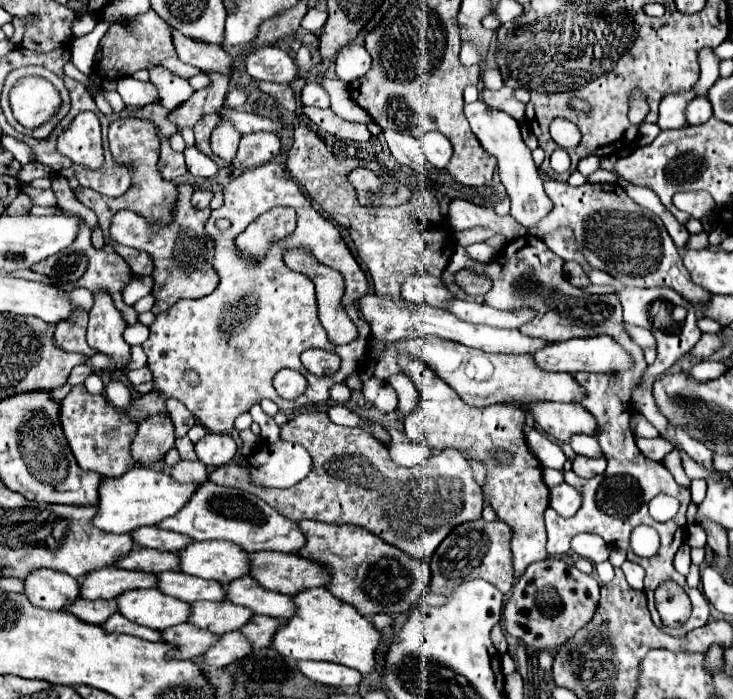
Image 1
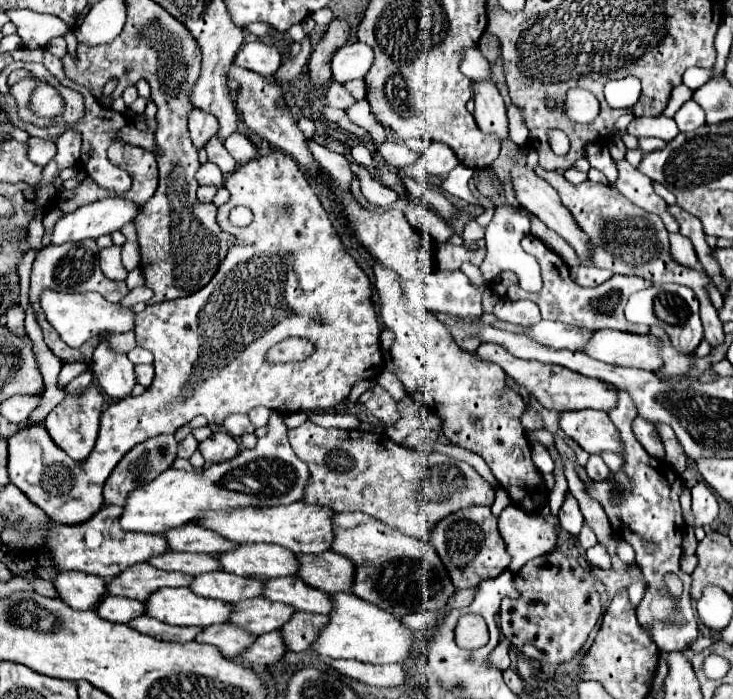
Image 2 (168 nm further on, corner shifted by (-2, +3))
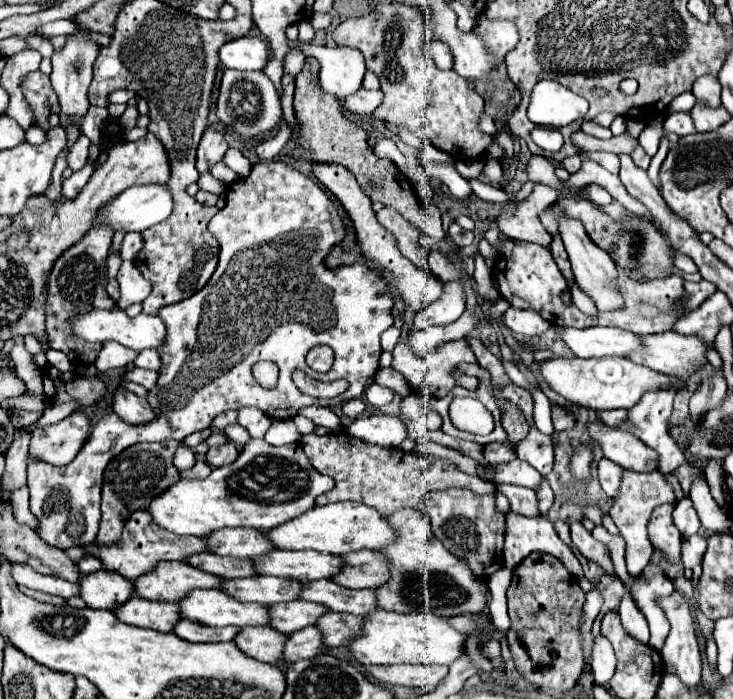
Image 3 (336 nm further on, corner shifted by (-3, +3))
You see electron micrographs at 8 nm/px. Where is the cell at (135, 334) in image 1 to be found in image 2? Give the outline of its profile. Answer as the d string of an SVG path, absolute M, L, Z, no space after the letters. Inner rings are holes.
M125 331L125 333L115 333L109 337L109 343L117 349L117 351L123 351L127 353L129 349L135 347L135 331Z

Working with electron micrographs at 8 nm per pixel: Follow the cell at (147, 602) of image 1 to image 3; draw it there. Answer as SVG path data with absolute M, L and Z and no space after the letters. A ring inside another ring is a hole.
M196 589L190 597L184 597L180 603L182 619L202 621L202 625L214 627L252 627L252 625L268 625L268 605L258 603L242 603L230 597L224 591L208 591Z

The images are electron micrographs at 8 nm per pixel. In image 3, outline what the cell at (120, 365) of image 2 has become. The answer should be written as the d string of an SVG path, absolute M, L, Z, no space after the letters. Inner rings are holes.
M120 387L112 391L112 403L114 403L114 413L128 425L146 425L156 419L156 413L146 399L122 391Z

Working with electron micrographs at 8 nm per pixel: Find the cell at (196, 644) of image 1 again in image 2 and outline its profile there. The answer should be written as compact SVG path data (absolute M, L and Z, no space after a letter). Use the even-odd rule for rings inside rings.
M221 623L203 627L201 633L197 633L195 641L215 645L225 657L235 657L237 653L241 653L241 649L245 649L245 645L251 645L253 637L255 635L245 633L243 629L237 629L231 623Z

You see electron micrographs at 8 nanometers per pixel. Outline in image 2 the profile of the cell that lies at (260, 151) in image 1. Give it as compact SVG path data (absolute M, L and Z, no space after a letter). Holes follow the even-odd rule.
M233 133L233 137L229 137L223 145L239 165L243 165L259 155L259 147L243 133Z

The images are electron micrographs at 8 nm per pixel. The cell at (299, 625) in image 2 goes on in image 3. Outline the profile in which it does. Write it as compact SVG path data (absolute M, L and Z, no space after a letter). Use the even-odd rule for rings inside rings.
M326 613L318 619L316 627L322 631L328 647L344 647L348 641L360 635L362 617L350 613Z

